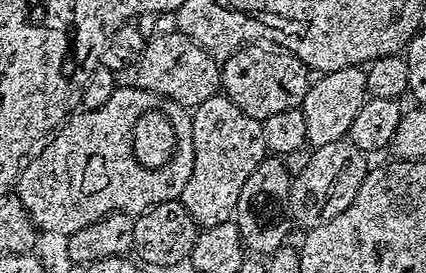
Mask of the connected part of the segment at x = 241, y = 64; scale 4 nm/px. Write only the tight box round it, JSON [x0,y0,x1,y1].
[221,43,311,122]

